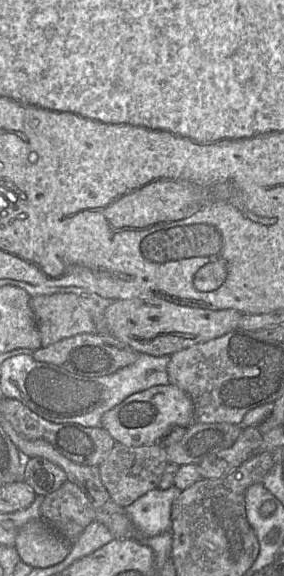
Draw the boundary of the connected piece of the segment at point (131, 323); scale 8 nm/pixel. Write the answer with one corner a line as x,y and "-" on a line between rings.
158,297
113,300
105,310
108,332
139,353
171,356
238,329
242,313
236,309
212,310
175,304

